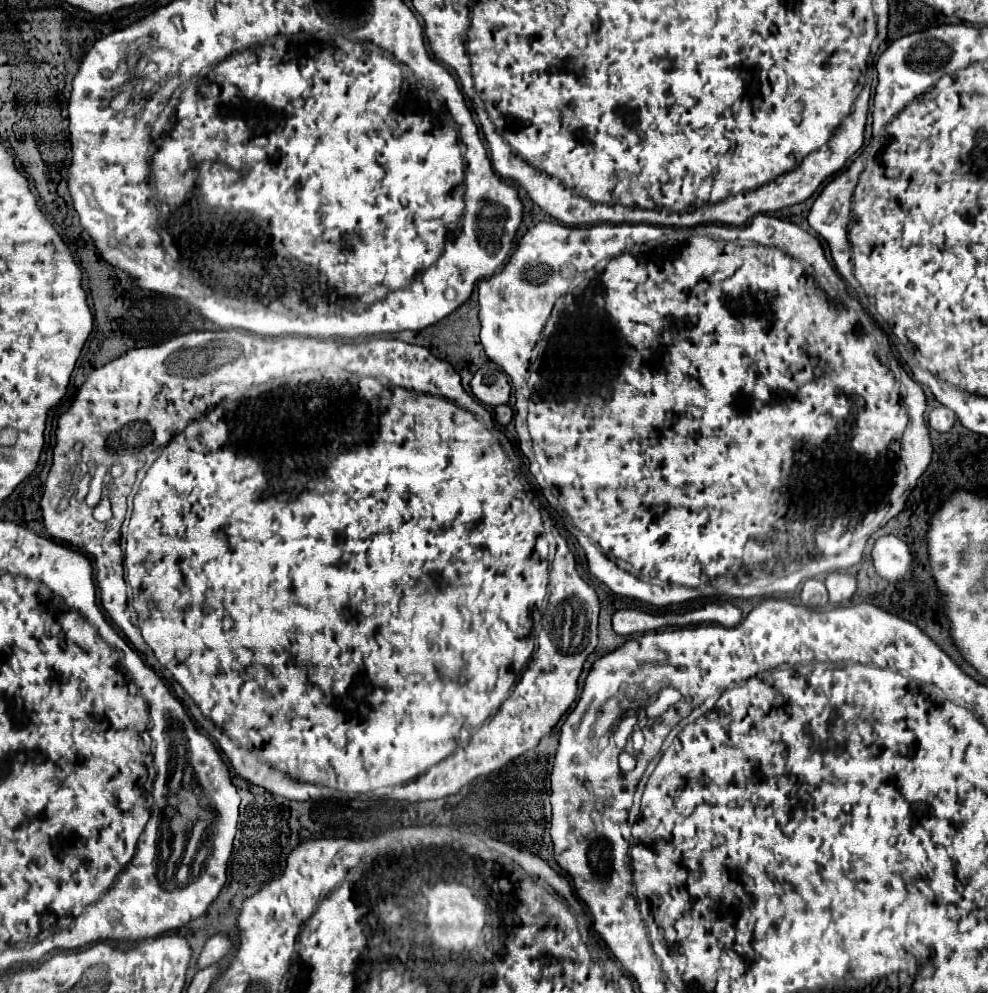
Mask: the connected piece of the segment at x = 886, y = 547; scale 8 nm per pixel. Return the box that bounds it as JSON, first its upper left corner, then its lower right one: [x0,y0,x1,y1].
[872,536,914,582]

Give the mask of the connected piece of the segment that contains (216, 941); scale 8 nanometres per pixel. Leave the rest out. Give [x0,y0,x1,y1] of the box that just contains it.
[198,934,234,968]

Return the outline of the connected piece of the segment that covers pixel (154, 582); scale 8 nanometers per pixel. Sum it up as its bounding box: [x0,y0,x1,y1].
[40,328,600,802]

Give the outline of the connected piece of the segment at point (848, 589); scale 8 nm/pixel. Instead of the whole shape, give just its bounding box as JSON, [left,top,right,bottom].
[826,572,856,604]

